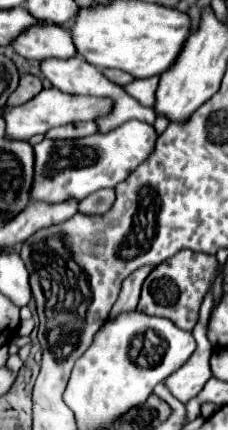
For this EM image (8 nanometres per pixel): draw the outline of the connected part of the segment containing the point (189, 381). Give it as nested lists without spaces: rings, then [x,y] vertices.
[[[212,293],[206,295],[202,307],[200,307],[200,319],[196,323],[196,327],[192,329],[192,335],[196,339],[196,351],[188,357],[188,361],[176,369],[166,381],[166,389],[180,399],[182,403],[188,403],[192,397],[196,397],[206,381],[212,377],[210,367],[208,367],[208,359],[212,353],[212,343],[206,337],[208,331],[208,319],[210,319],[210,311],[212,311]]]

